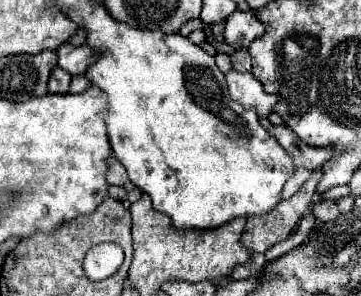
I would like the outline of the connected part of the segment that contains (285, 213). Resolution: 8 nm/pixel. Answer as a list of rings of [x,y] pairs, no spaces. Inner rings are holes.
[[[316,171],[290,199],[282,199],[270,213],[248,217],[240,243],[250,253],[264,253],[272,245],[284,241],[312,203],[312,193],[320,177],[322,173]]]

